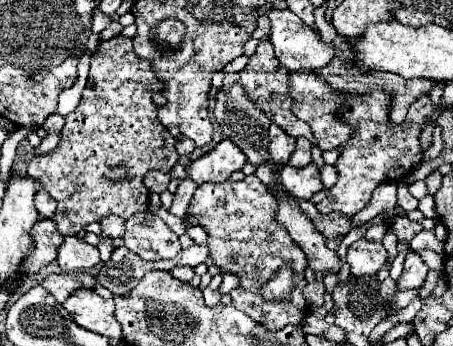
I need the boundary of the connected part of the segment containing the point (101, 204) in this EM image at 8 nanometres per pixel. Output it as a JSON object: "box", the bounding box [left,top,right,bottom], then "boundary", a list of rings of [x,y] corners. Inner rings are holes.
{"box":[27,35,179,235],"boundary":[[[117,35],[109,41],[101,41],[97,51],[91,57],[91,67],[89,67],[89,81],[83,91],[83,97],[73,113],[69,113],[65,119],[65,127],[61,131],[61,141],[59,145],[49,151],[47,155],[37,155],[29,161],[27,173],[35,179],[41,181],[45,191],[57,199],[57,213],[55,213],[55,223],[61,235],[77,235],[81,229],[85,229],[93,221],[101,221],[107,215],[119,215],[123,219],[133,217],[139,211],[147,211],[149,203],[149,191],[143,185],[143,175],[151,169],[169,173],[173,165],[179,161],[179,153],[175,151],[175,139],[171,133],[161,125],[157,119],[157,105],[153,103],[153,93],[161,93],[165,85],[157,77],[157,73],[151,69],[151,63],[145,59],[139,59],[133,53],[133,43],[131,39]],[[123,165],[129,173],[129,181],[121,183],[111,183],[109,179],[103,177],[103,173],[111,167]]]}

